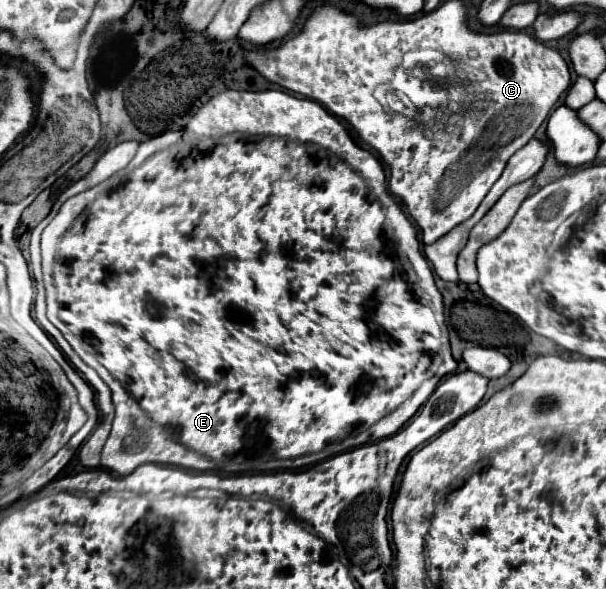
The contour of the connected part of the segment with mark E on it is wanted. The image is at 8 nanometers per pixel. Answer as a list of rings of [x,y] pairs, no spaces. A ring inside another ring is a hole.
[[[226,89],[214,95],[208,103],[204,103],[192,115],[187,127],[165,131],[140,143],[137,154],[128,163],[126,173],[122,172],[119,177],[115,176],[99,183],[96,187],[68,199],[60,207],[56,219],[42,233],[41,256],[47,318],[54,319],[54,311],[60,311],[60,319],[72,331],[72,333],[62,333],[64,338],[74,347],[78,355],[82,355],[82,359],[90,367],[98,371],[104,383],[112,389],[116,417],[114,417],[112,433],[102,451],[102,467],[116,471],[118,475],[130,475],[138,465],[144,465],[144,463],[160,463],[160,465],[176,465],[184,469],[194,469],[194,471],[210,471],[210,467],[214,467],[214,461],[224,463],[228,459],[230,459],[230,473],[295,470],[309,467],[308,465],[315,465],[318,461],[324,461],[337,453],[386,439],[394,435],[396,431],[400,431],[402,425],[432,395],[438,381],[444,375],[454,373],[458,367],[458,363],[450,355],[448,328],[444,325],[442,295],[434,285],[434,275],[430,271],[428,261],[420,253],[415,225],[403,211],[399,200],[392,197],[386,187],[386,175],[382,165],[370,151],[358,147],[348,135],[348,129],[320,103],[312,99],[298,99],[284,91],[252,93],[252,91]],[[80,341],[84,341],[88,349],[96,353],[96,357],[90,355]]]

